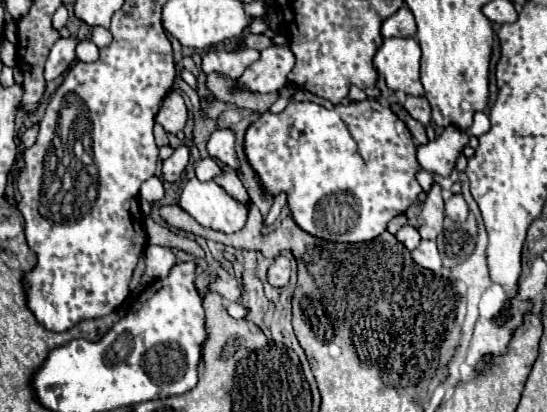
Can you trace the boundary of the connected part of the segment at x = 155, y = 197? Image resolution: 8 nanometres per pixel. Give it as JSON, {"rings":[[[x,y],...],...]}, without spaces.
{"rings":[[[152,176],[150,180],[146,180],[140,188],[140,198],[150,202],[150,204],[158,204],[164,198],[164,186],[162,180],[158,176]]]}

